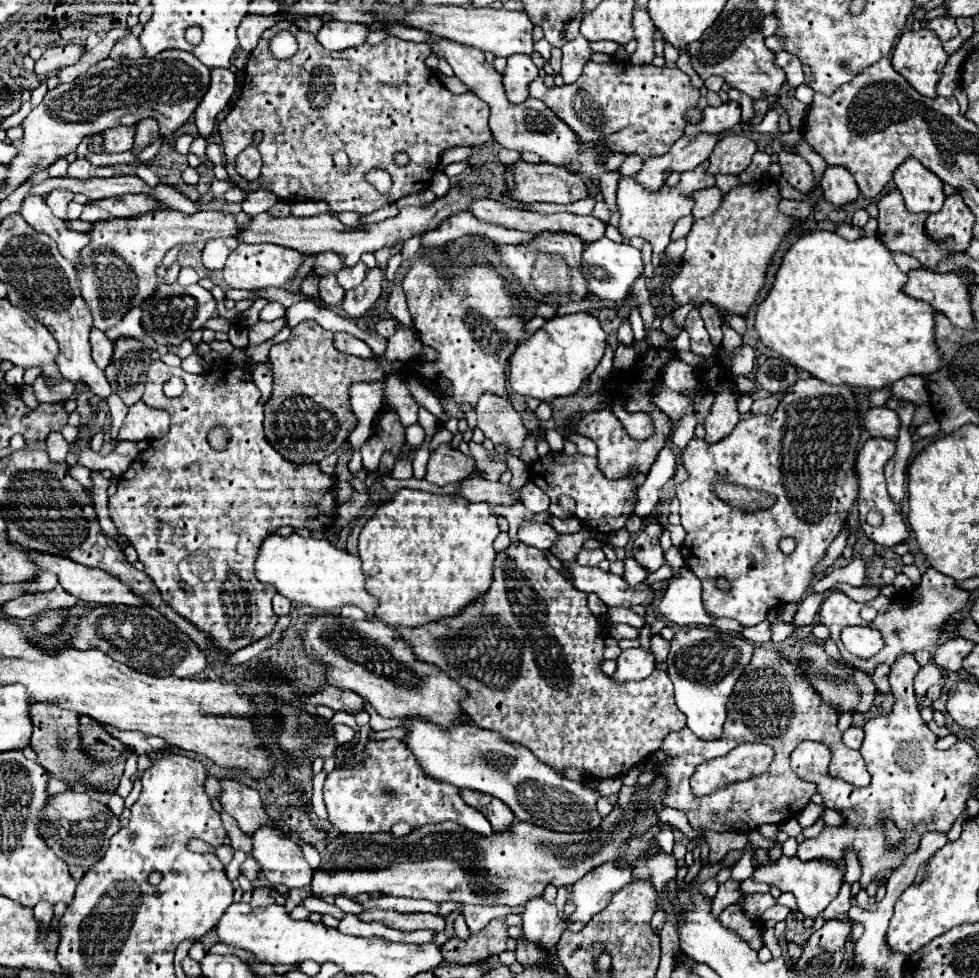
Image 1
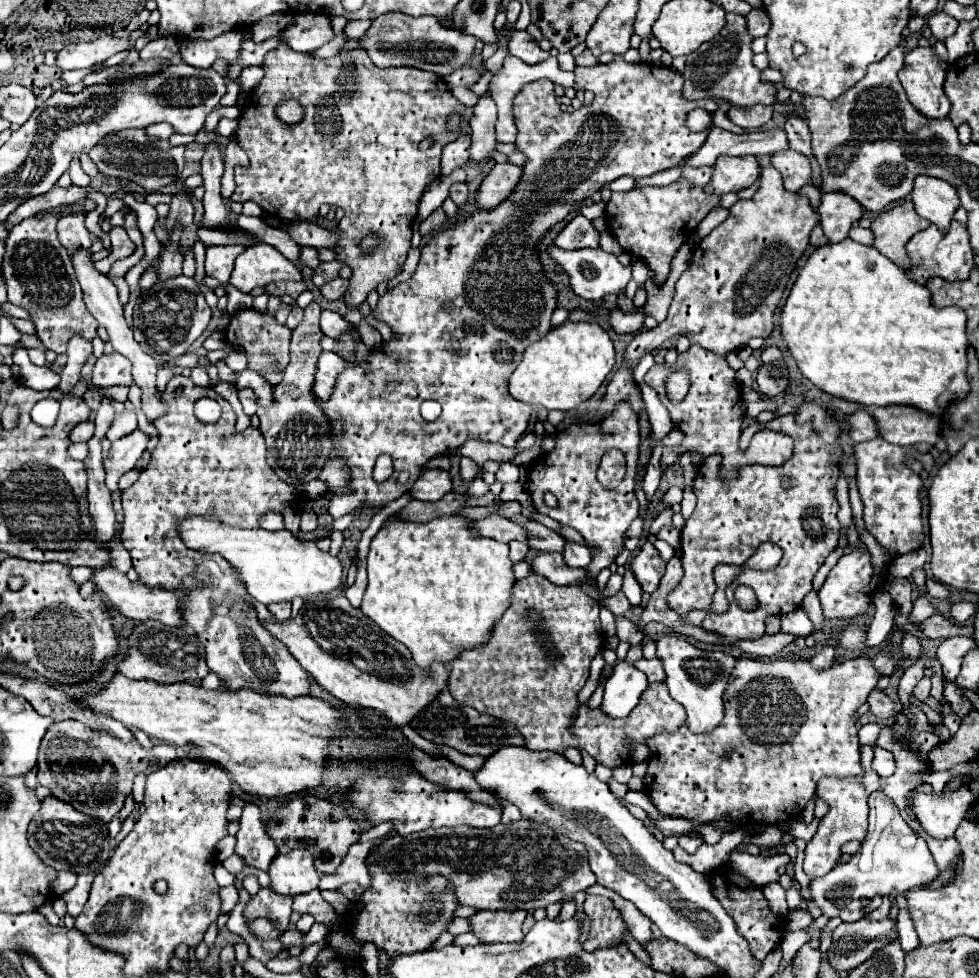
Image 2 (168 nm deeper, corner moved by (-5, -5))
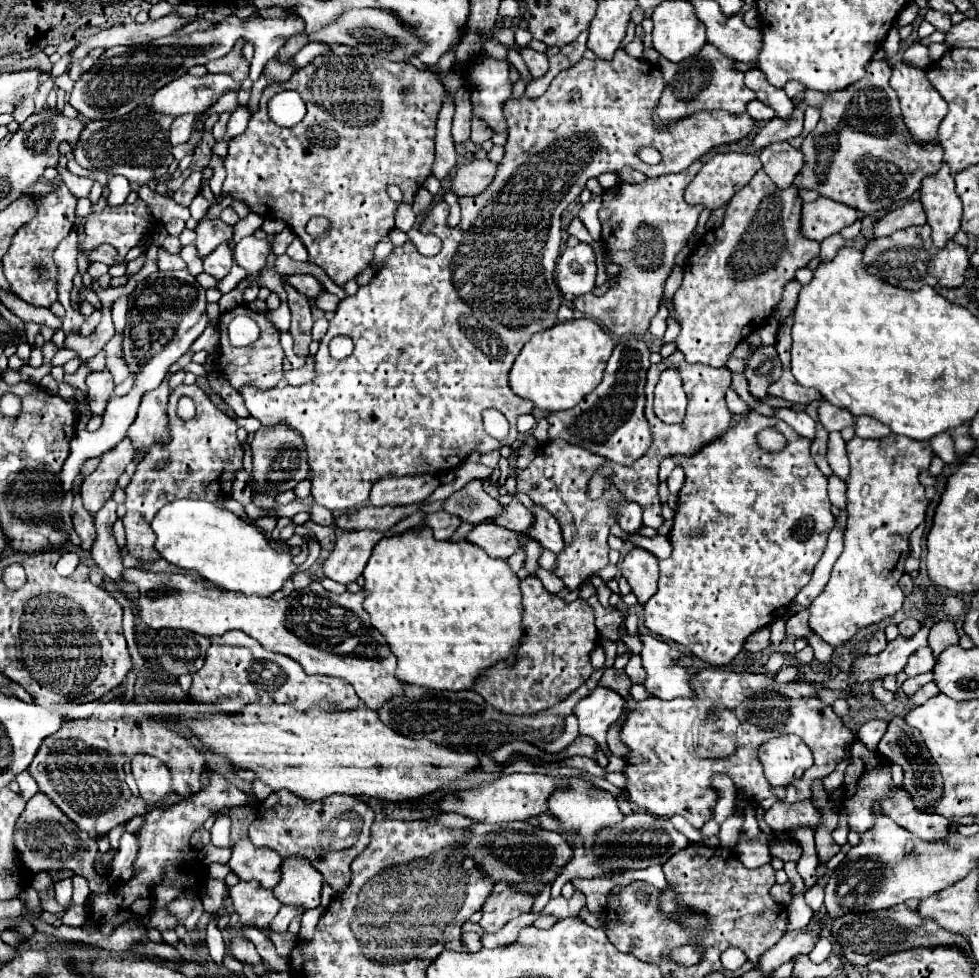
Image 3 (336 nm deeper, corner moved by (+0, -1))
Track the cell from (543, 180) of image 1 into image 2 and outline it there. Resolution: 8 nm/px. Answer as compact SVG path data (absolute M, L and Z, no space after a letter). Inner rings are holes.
M495 164L493 170L483 178L475 202L481 208L495 208L509 192L517 186L517 180L521 178L521 166L513 164Z

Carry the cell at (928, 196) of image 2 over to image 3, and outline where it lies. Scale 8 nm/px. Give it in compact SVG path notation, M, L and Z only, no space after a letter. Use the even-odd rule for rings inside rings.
M942 164L936 174L922 180L920 202L928 216L934 244L944 248L946 242L960 230L962 218L962 202L956 194L956 184L948 172L948 164Z

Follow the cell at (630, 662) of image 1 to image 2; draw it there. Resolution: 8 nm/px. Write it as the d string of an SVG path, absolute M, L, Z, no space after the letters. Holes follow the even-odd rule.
M619 662L613 668L613 674L605 682L601 710L611 718L625 718L639 704L641 694L647 688L645 674L635 666Z

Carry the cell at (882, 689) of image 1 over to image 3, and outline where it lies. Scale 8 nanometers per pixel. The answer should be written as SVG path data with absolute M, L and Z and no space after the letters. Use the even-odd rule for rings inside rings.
M878 632L878 634L874 634L872 636L872 640L870 640L870 646L868 646L868 654L880 654L884 648L886 648L886 636L884 636L884 632Z

